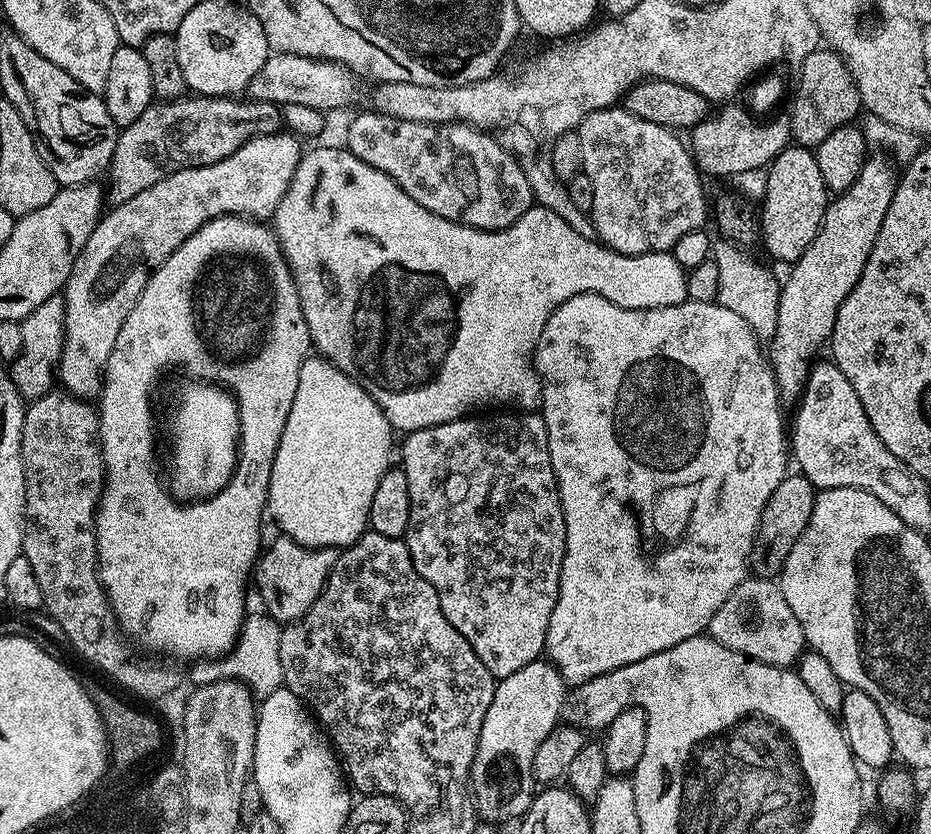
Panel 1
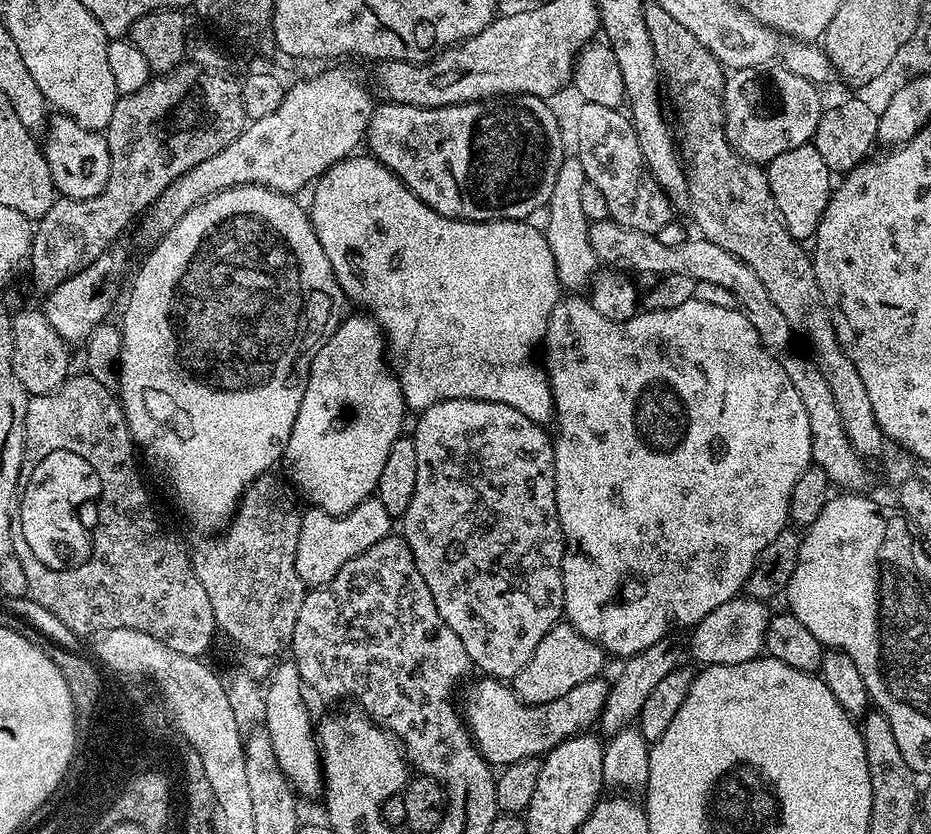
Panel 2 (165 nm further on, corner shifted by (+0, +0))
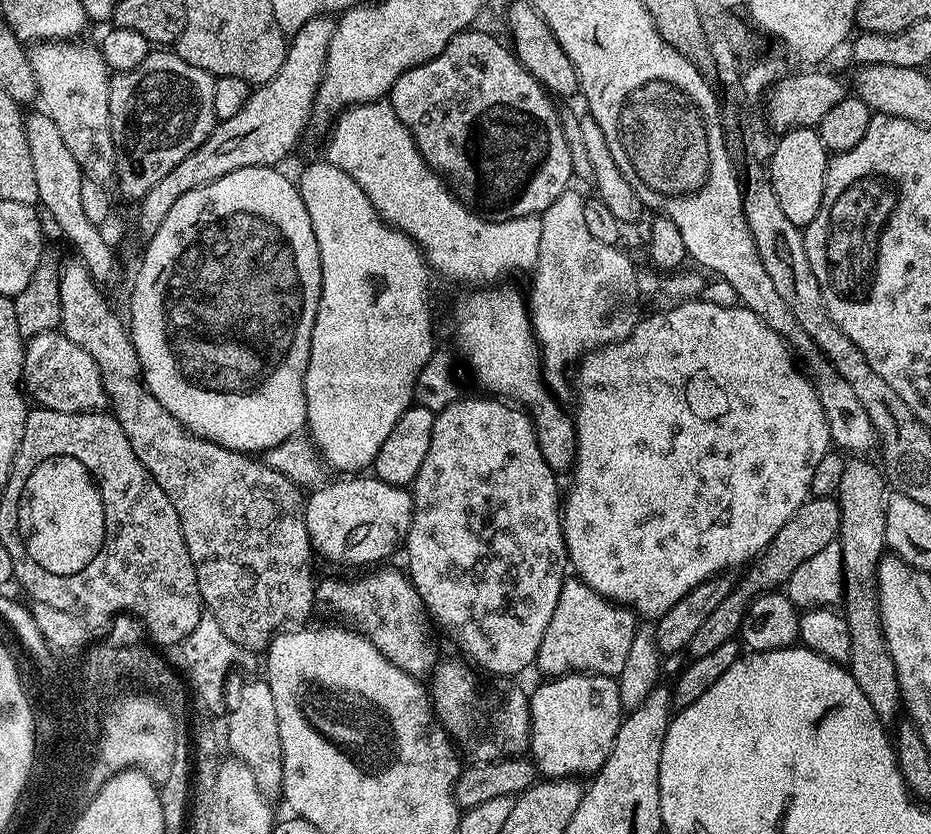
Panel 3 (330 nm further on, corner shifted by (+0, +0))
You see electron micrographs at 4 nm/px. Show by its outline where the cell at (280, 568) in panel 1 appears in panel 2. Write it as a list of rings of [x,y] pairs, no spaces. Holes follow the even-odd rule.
[[[375,498],[363,500],[354,510],[341,516],[331,516],[320,508],[309,507],[301,515],[298,530],[298,554],[296,555],[296,569],[298,578],[306,586],[319,586],[330,582],[338,570],[350,558],[358,558],[362,550],[370,550],[374,542],[382,542],[393,531],[394,518],[382,506],[382,502]]]

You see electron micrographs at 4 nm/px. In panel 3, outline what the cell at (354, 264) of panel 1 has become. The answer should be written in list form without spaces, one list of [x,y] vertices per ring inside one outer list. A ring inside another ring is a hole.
[[[484,286],[472,290],[468,297],[456,308],[456,348],[462,359],[468,363],[470,371],[476,375],[476,380],[485,388],[485,393],[496,398],[507,398],[517,405],[523,406],[536,429],[536,441],[542,450],[542,458],[546,458],[546,466],[557,474],[562,474],[576,460],[576,428],[573,417],[555,400],[543,375],[538,345],[532,335],[530,308],[512,288],[508,286]]]

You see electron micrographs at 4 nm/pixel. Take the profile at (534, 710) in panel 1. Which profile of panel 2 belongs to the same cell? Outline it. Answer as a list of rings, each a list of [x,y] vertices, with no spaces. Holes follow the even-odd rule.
[[[561,622],[554,625],[546,638],[542,638],[542,642],[538,642],[534,658],[530,658],[526,666],[522,666],[522,670],[512,677],[510,684],[527,704],[554,702],[554,698],[562,698],[562,694],[574,690],[574,686],[582,686],[582,682],[597,679],[603,673],[600,671],[604,668],[604,659],[604,649],[578,634],[572,624]]]

